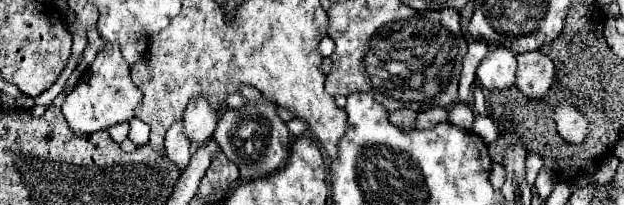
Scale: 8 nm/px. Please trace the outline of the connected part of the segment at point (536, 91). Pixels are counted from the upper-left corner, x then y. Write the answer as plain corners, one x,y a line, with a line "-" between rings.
542,52
518,54
518,74
516,86
528,98
542,98
552,86
554,80
554,62

